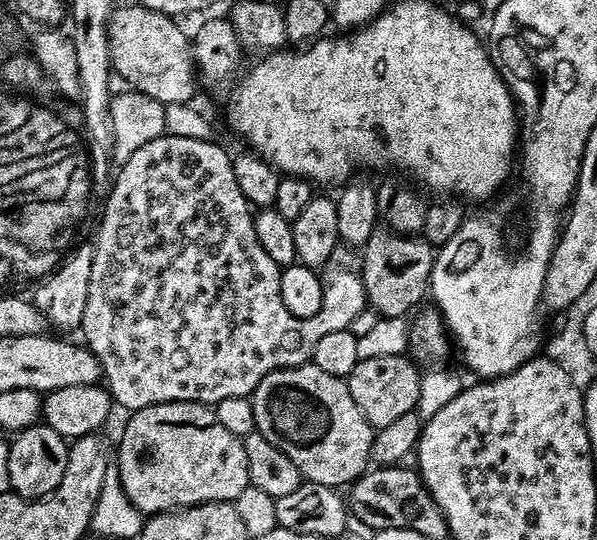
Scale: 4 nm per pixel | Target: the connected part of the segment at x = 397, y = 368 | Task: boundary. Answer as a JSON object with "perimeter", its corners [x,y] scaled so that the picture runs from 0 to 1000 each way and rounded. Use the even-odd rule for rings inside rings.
{"perimeter":[[[628,656],[616,665],[615,659],[603,663],[601,672],[591,676],[591,683],[578,700],[585,713],[585,728],[591,728],[591,743],[598,743],[598,757],[605,757],[605,765],[611,765],[623,791],[633,794],[657,785],[665,772],[673,772],[678,765],[700,756],[705,687],[704,681],[693,680],[697,674],[680,656]]]}

